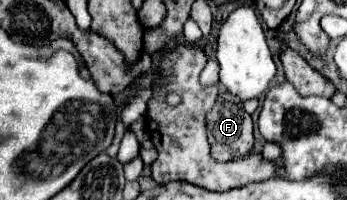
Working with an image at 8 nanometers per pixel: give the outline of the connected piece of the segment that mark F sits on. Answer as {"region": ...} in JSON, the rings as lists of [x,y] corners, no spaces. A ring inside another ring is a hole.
{"region":[[[220,93],[214,109],[208,113],[208,141],[212,145],[212,157],[218,161],[232,161],[246,157],[254,147],[254,123],[244,111],[240,99],[230,93]]]}

